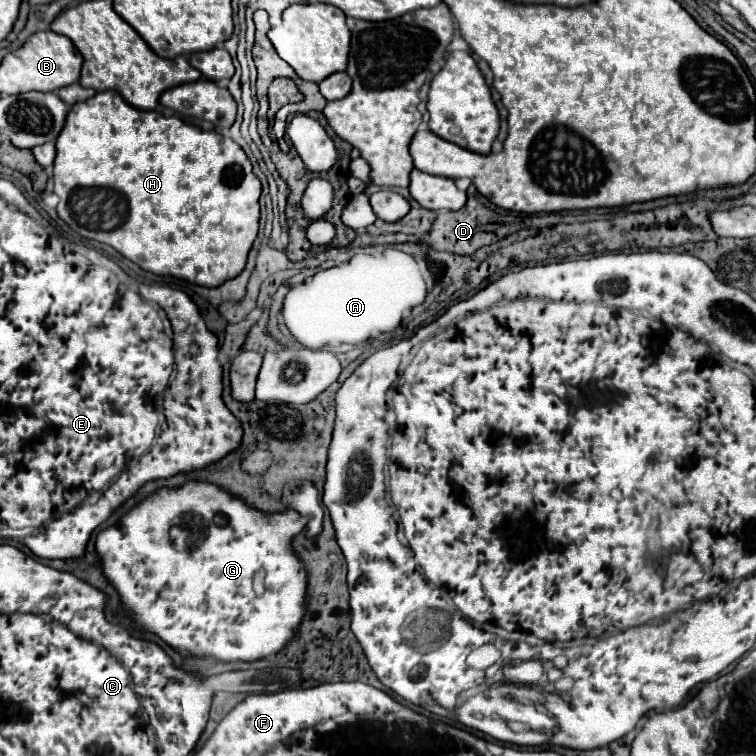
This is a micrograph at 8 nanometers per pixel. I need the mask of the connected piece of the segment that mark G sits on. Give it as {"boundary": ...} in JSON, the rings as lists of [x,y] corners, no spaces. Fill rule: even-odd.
{"boundary":[[[190,481],[184,483],[178,489],[160,489],[156,495],[144,499],[140,505],[136,505],[130,513],[126,513],[120,523],[114,527],[108,527],[98,533],[96,537],[96,551],[102,561],[104,575],[114,583],[114,587],[120,593],[122,599],[122,609],[134,617],[136,625],[142,625],[146,631],[156,633],[160,639],[164,639],[170,647],[180,651],[182,655],[212,655],[218,661],[254,661],[260,657],[268,657],[272,653],[278,653],[290,639],[292,639],[292,625],[296,621],[302,621],[304,617],[304,595],[306,595],[306,571],[302,561],[296,557],[292,551],[292,537],[298,535],[306,525],[306,519],[300,517],[296,511],[286,511],[286,513],[274,513],[274,515],[262,515],[260,511],[252,511],[242,499],[230,495],[228,491],[220,489],[214,483],[200,483],[200,481]]]}

